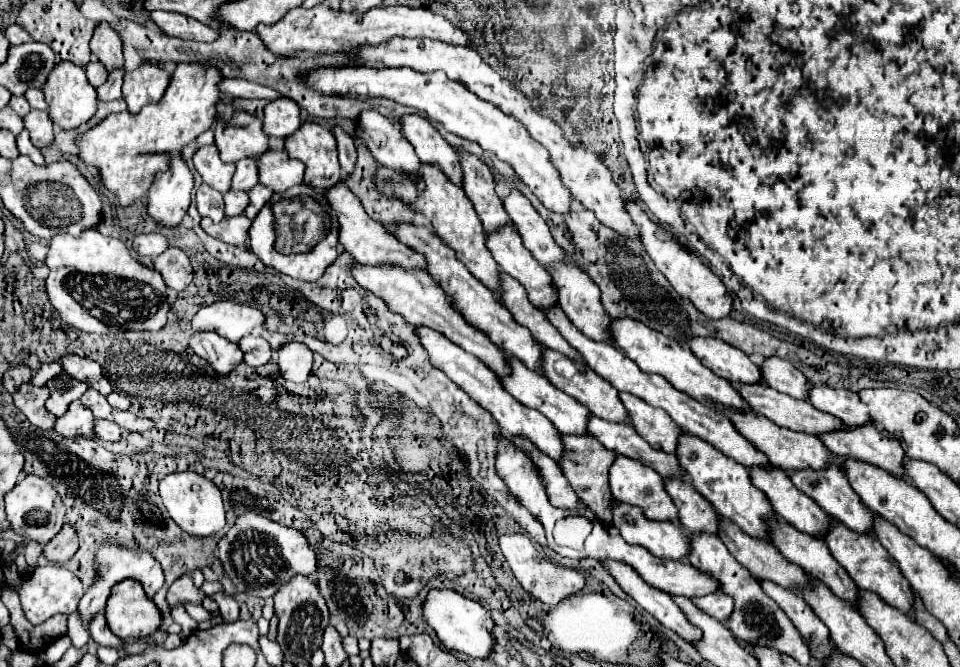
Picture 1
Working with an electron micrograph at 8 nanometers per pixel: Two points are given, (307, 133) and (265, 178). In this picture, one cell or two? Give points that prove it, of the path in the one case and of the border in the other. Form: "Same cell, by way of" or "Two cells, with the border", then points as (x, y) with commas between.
Two cells, with the border (284, 150), (290, 158), (299, 160), (301, 163), (305, 164), (303, 182)

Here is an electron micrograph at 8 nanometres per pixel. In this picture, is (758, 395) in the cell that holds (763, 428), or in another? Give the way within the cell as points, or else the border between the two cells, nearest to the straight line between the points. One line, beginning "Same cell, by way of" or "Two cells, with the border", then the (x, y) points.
Two cells, with the border (749, 409), (756, 414), (765, 416), (768, 420), (782, 428), (789, 428), (796, 432), (805, 432), (814, 436), (818, 435)

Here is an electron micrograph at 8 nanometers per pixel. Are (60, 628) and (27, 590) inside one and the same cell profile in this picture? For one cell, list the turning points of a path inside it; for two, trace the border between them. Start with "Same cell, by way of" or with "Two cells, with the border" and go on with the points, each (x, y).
Two cells, with the border (14, 589), (14, 592), (20, 597), (26, 618), (32, 624), (43, 624), (56, 614), (67, 615)

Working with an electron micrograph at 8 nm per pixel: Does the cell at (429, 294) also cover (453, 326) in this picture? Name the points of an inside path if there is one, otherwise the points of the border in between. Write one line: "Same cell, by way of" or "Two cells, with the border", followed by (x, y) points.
Same cell, by way of (441, 311)

